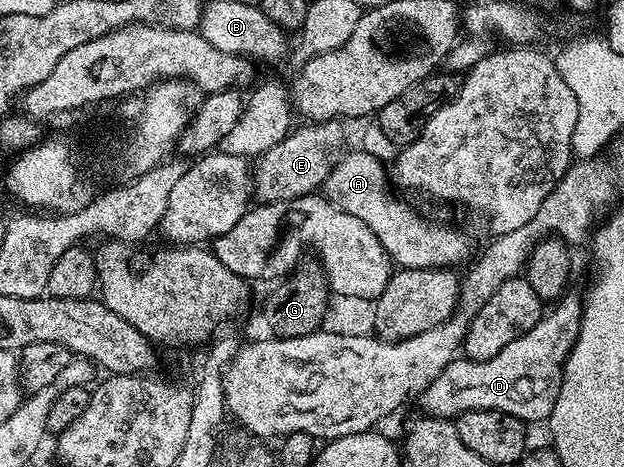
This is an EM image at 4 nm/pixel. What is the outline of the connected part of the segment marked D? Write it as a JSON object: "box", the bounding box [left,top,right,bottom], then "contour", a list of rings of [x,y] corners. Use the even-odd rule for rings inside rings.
{"box":[420,293,583,425],"contour":[[[567,293],[551,306],[554,307],[551,311],[549,308],[543,314],[542,320],[536,325],[532,325],[532,329],[528,329],[528,333],[517,335],[515,339],[508,341],[508,345],[504,345],[504,349],[500,349],[500,353],[496,353],[496,357],[488,357],[488,361],[483,363],[465,357],[453,359],[440,375],[423,389],[420,396],[422,407],[426,410],[423,412],[435,419],[451,421],[457,419],[465,411],[475,411],[476,409],[508,413],[530,425],[533,425],[537,419],[549,420],[552,409],[556,405],[556,397],[560,393],[562,370],[566,364],[566,358],[569,357],[572,345],[580,333],[582,304],[583,300],[579,296],[577,299],[573,293]]]}

